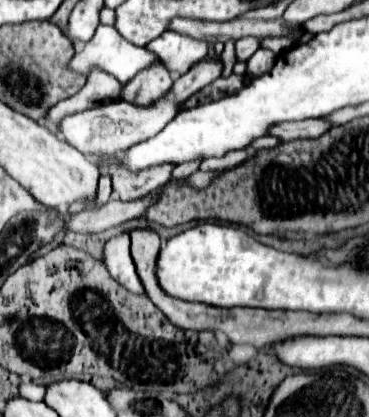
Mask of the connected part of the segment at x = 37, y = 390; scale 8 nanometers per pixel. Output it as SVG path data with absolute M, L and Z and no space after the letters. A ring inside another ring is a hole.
M31 380L21 382L19 392L21 392L21 396L23 396L23 398L27 398L27 400L43 400L43 398L45 398L45 388L43 388L43 386L33 384Z

